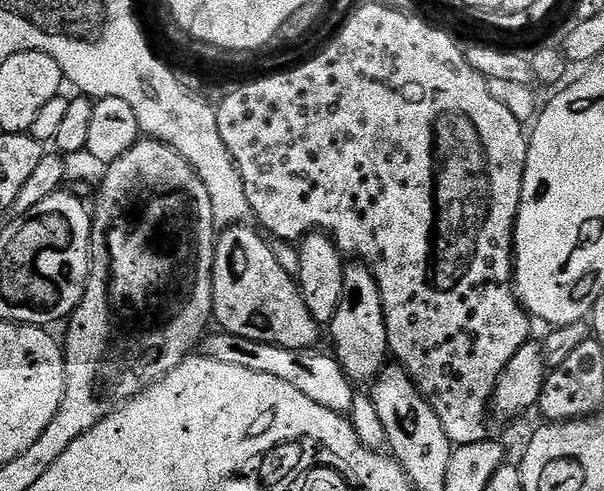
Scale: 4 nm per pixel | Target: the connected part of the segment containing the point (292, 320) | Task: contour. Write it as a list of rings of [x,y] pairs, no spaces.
[[[239,224],[223,229],[220,237],[217,239],[214,247],[214,318],[216,322],[219,322],[221,329],[228,334],[235,334],[236,336],[244,336],[248,340],[256,340],[257,342],[267,342],[273,346],[279,346],[280,348],[288,348],[289,350],[309,350],[317,347],[318,342],[318,330],[320,330],[320,323],[311,316],[308,312],[308,308],[304,304],[302,299],[302,293],[298,291],[298,283],[290,274],[285,270],[283,263],[274,254],[274,246],[271,243],[266,243],[267,239],[263,237],[257,229],[249,230],[249,225]]]

